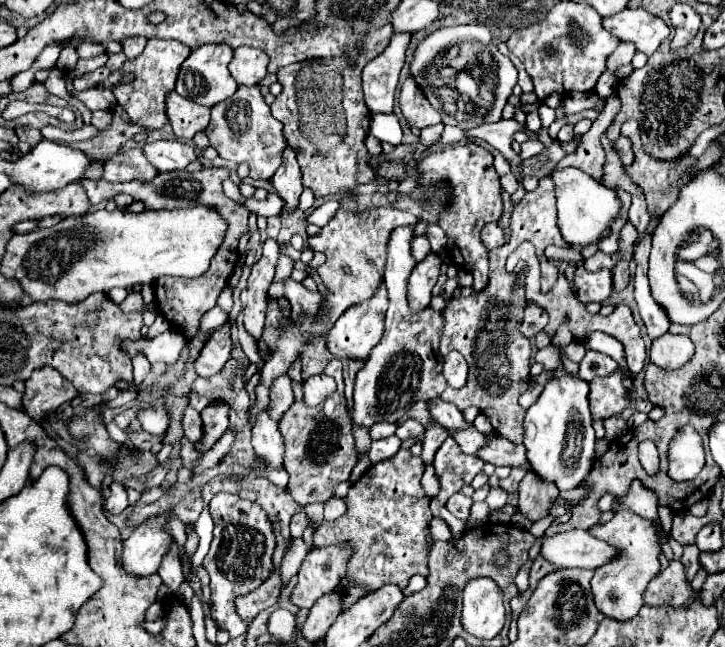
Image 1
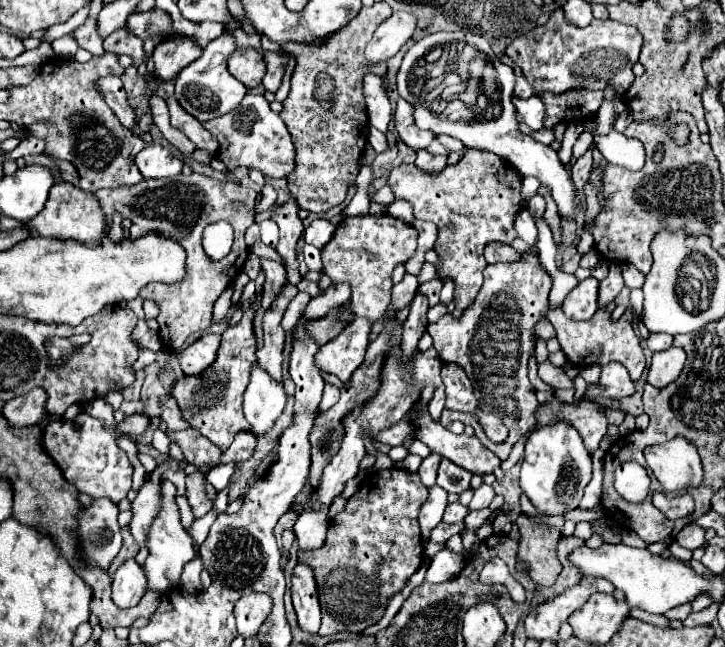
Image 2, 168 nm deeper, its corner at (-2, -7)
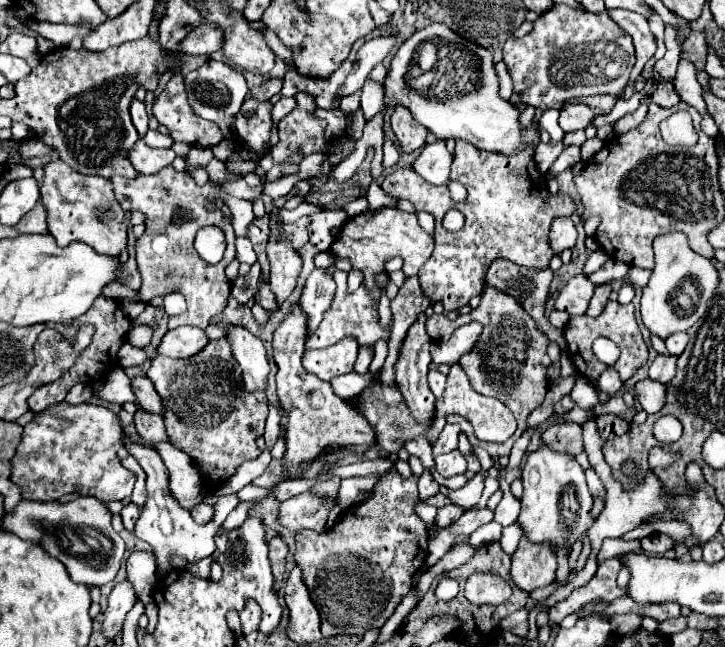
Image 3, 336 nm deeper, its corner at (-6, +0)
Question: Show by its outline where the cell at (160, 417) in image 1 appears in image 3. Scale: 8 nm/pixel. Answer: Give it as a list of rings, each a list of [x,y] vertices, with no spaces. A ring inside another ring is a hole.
[[[59,402],[41,414],[35,414],[35,418],[23,428],[21,442],[15,450],[15,456],[11,458],[11,480],[21,486],[21,496],[25,500],[57,500],[59,496],[77,492],[81,496],[95,496],[103,502],[109,500],[123,500],[131,496],[135,476],[125,470],[117,458],[117,450],[123,446],[123,426],[115,412],[103,406],[93,404],[77,404],[71,406],[67,402]]]

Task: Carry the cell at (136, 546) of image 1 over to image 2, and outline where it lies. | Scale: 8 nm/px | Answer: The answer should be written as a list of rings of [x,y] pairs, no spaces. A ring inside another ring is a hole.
[[[127,559],[113,575],[113,601],[119,607],[133,607],[147,593],[147,577],[143,565]]]

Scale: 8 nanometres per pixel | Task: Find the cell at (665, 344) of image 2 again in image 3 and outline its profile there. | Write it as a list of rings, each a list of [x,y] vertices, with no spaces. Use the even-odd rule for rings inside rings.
[[[679,332],[679,334],[673,334],[673,336],[669,336],[669,338],[665,340],[665,344],[667,344],[667,350],[669,350],[673,356],[679,356],[679,354],[685,350],[687,342],[689,342],[689,336],[687,336],[687,334],[683,334],[683,332]]]

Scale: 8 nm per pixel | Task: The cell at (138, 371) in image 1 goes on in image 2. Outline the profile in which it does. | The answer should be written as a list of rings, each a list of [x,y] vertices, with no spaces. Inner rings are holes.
[[[143,347],[143,349],[139,349],[139,359],[135,361],[133,367],[135,367],[135,371],[141,371],[141,369],[145,369],[147,365],[151,365],[155,359],[157,359],[157,353]]]

